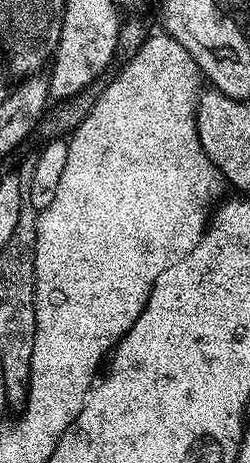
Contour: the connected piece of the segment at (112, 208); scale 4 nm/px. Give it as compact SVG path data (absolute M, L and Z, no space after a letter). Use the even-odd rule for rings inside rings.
M164 33L150 34L145 40L143 51L144 53L134 54L130 58L133 60L105 88L103 86L100 88L95 105L87 113L87 117L68 136L69 152L63 177L55 189L55 197L51 197L51 205L39 211L37 216L35 282L33 282L33 312L37 332L31 359L29 389L19 415L27 417L29 414L29 419L37 419L37 427L53 427L53 419L73 419L75 409L81 406L85 396L94 386L93 366L102 362L114 350L115 344L121 336L129 332L139 313L143 313L145 302L149 300L149 294L159 273L163 273L163 269L170 267L177 259L182 259L200 241L207 226L207 216L211 211L209 202L220 193L221 183L223 184L218 164L214 163L209 154L201 148L197 132L197 104L199 92L202 90L201 83L203 84L200 69L187 53L187 49L183 49L179 41ZM37 403L51 407L51 411L37 411Z

